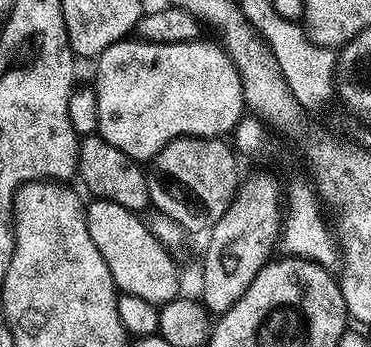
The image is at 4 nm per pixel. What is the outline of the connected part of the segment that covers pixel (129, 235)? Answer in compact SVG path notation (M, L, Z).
M101 197L89 200L84 211L86 231L90 231L90 240L98 247L98 255L106 259L117 290L126 295L138 295L138 299L146 299L146 303L159 307L181 296L180 273L175 259L168 254L171 253L169 246L161 243L152 234L149 222L140 217L143 216L137 210Z

